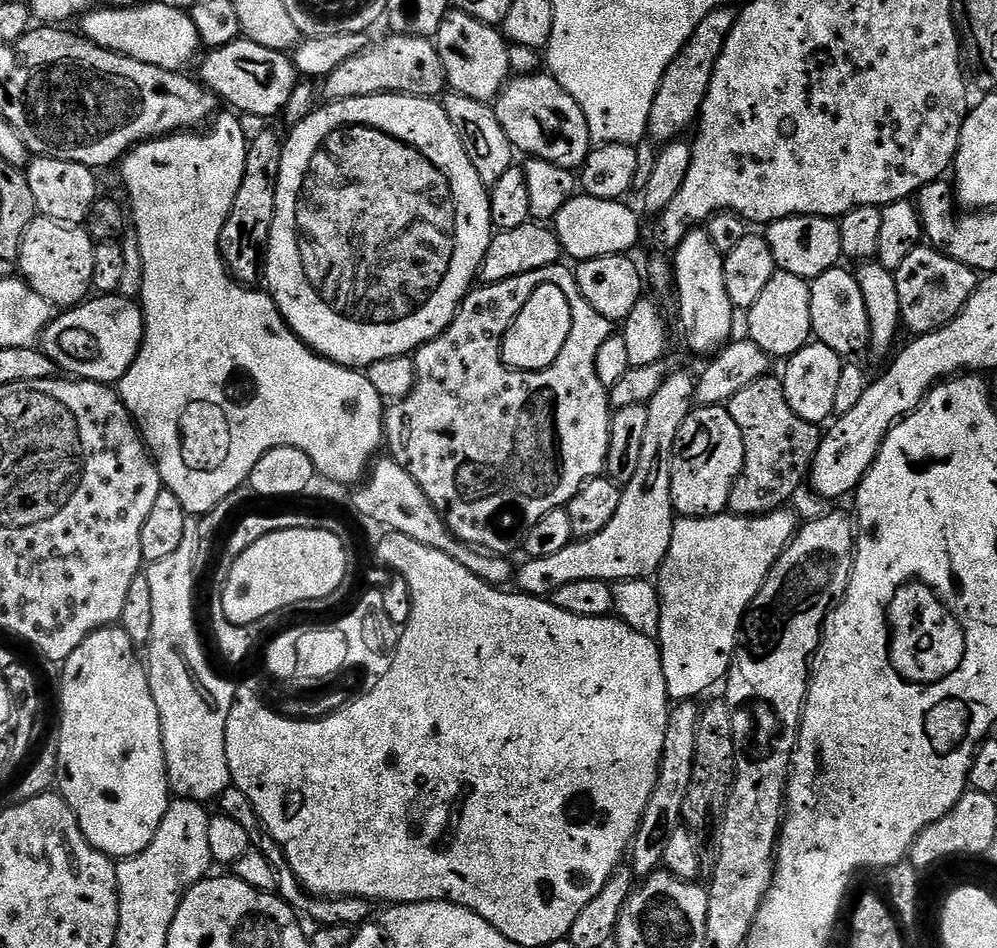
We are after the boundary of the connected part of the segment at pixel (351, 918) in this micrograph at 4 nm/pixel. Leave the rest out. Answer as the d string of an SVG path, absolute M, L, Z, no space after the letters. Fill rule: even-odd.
M235 786L227 788L219 798L218 807L220 807L219 811L223 815L234 818L235 821L240 822L245 827L246 834L250 836L252 848L263 854L270 862L270 866L274 866L276 871L276 892L280 899L285 900L297 913L303 914L305 917L308 915L313 920L313 925L326 928L333 928L339 924L359 926L369 923L373 919L373 901L366 899L365 896L313 896L312 893L308 892L300 884L300 879L293 874L288 860L284 857L284 852L278 846L278 842L268 833L268 828L256 816L253 804L242 790L238 790Z

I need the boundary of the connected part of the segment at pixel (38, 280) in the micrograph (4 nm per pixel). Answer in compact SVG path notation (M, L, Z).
M37 214L34 222L26 226L26 238L22 238L18 272L49 304L67 310L85 303L93 291L95 249L96 244L87 227L63 224L49 216Z

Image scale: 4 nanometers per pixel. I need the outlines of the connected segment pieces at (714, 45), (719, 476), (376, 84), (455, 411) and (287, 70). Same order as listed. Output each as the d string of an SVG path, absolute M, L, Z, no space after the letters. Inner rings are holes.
M727 7L706 14L706 18L698 22L698 30L690 34L686 46L678 50L674 62L666 66L666 74L662 74L662 82L658 86L658 94L654 94L654 106L650 106L648 119L648 136L657 145L663 146L670 140L681 139L685 135L684 131L697 123L710 90L710 78L714 74L718 54L722 54L722 46L726 46L726 38L730 30L734 30L737 13L732 11L731 7Z
M696 406L682 422L672 455L672 507L681 517L718 516L727 509L730 490L744 465L744 443L738 422L724 406Z
M388 34L384 44L369 43L357 56L342 62L338 70L325 77L322 82L322 96L328 102L359 96L377 96L387 92L399 96L436 98L445 91L447 82L442 58L429 37Z
M561 262L551 264L542 270L530 270L530 274L518 274L514 278L506 278L497 284L484 284L473 287L472 291L464 297L460 304L460 309L456 311L451 326L438 338L426 342L422 347L417 348L414 353L416 362L416 381L414 390L406 398L395 401L387 409L384 418L384 435L386 437L386 448L392 459L404 466L422 486L426 498L442 514L442 518L448 523L448 529L462 542L479 548L485 552L495 552L497 556L508 556L515 548L519 549L522 544L522 537L534 527L550 510L562 508L568 505L582 490L582 486L588 480L593 480L596 476L605 475L608 466L608 451L610 450L610 430L611 423L588 424L588 376L589 380L596 374L596 359L598 349L614 334L613 321L602 318L586 298L582 298L582 290L578 290L575 271L567 263ZM543 284L553 284L558 286L566 294L566 302L570 302L570 314L572 315L572 325L570 326L570 338L566 338L566 346L562 346L562 354L546 370L541 372L514 372L504 365L504 360L500 357L500 342L504 339L506 330L511 326L513 318L518 311L518 298L523 298L534 294L538 286Z
M241 38L232 44L211 49L207 55L203 57L204 65L203 60L199 65L199 79L204 87L232 107L229 109L240 114L258 114L269 118L283 113L298 83L296 62L289 53L266 50L266 46L258 46L258 42Z

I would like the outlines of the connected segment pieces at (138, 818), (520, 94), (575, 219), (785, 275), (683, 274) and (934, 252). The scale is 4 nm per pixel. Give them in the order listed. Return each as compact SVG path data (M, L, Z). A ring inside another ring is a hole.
M119 626L100 628L98 631L92 632L90 638L86 638L86 642L82 642L82 646L78 646L78 650L74 650L74 654L70 654L70 658L64 661L62 665L64 677L60 680L60 708L64 713L61 714L60 725L58 725L60 733L57 764L58 791L70 806L70 810L74 810L74 814L78 818L78 826L82 826L82 834L88 839L90 846L94 846L98 851L113 858L142 854L142 850L146 850L146 846L150 846L150 842L154 842L154 834L158 834L158 826L162 826L162 818L166 818L166 810L170 803L168 763L164 757L158 706L154 702L150 690L148 669L142 663L141 657L140 660L136 657L136 652L138 652L138 646L130 638L130 634L124 632L123 628Z
M541 70L534 76L513 75L496 97L494 107L498 122L517 153L525 152L525 157L554 162L554 166L563 168L584 167L594 147L586 114L547 71Z
M583 194L573 196L566 206L562 206L562 210L558 210L554 221L554 231L560 239L563 255L569 261L579 262L599 256L631 253L631 248L640 240L640 220L635 210L626 205L618 200L603 200Z
M777 270L774 278L762 290L758 302L747 309L748 332L747 339L752 340L770 358L787 358L802 350L813 339L812 323L810 322L810 294L809 281L789 272Z
M693 227L674 249L674 292L680 295L680 328L688 344L696 352L715 354L733 339L734 309L730 294L726 294L724 277L725 253L710 242L710 234L703 227Z
M921 246L910 250L902 266L894 273L898 286L898 306L900 319L909 333L933 332L946 326L959 312L964 310L966 302L980 285L981 277L976 269L950 258L938 248Z

